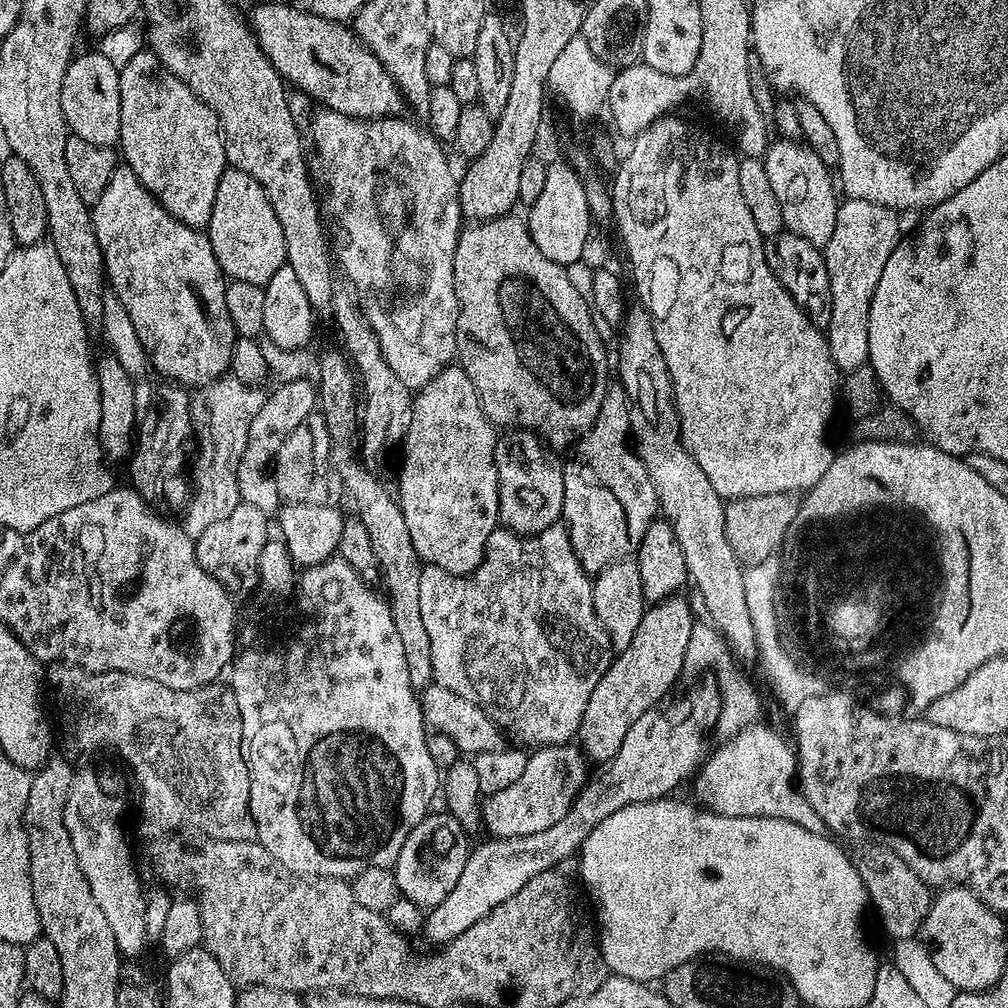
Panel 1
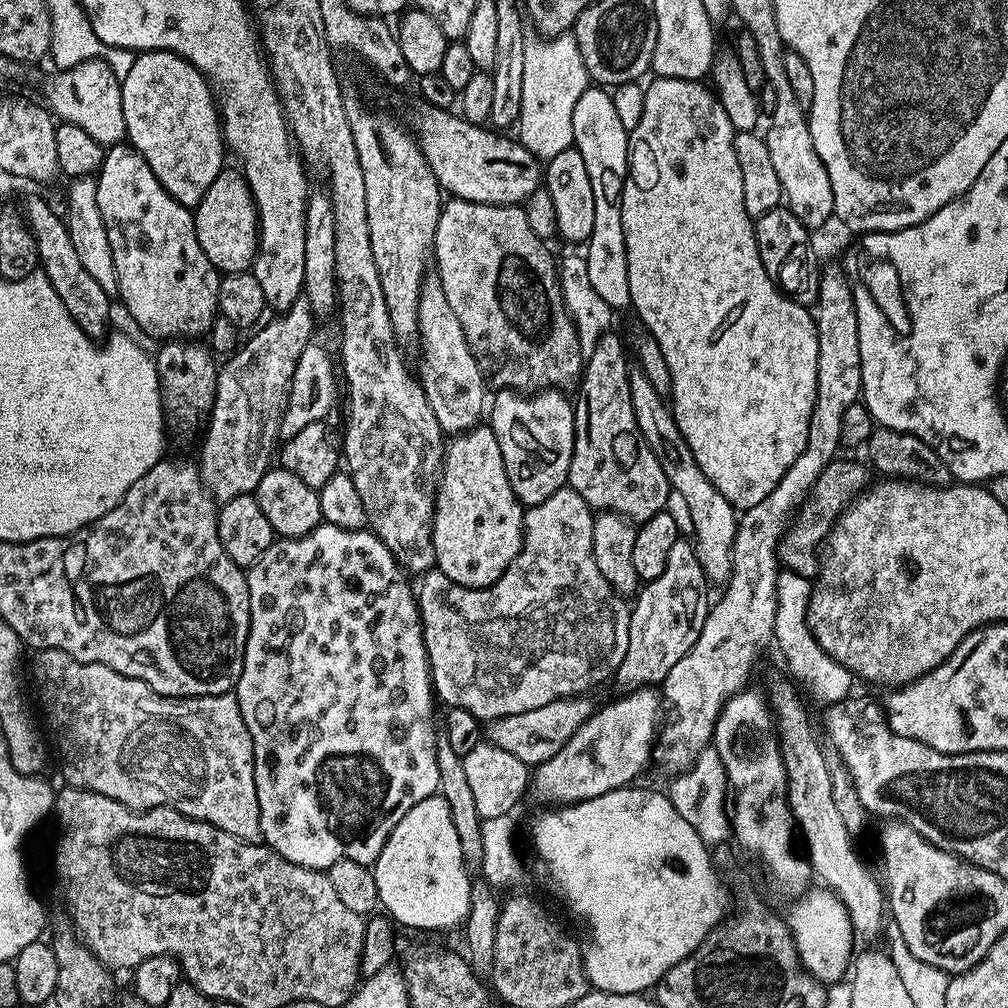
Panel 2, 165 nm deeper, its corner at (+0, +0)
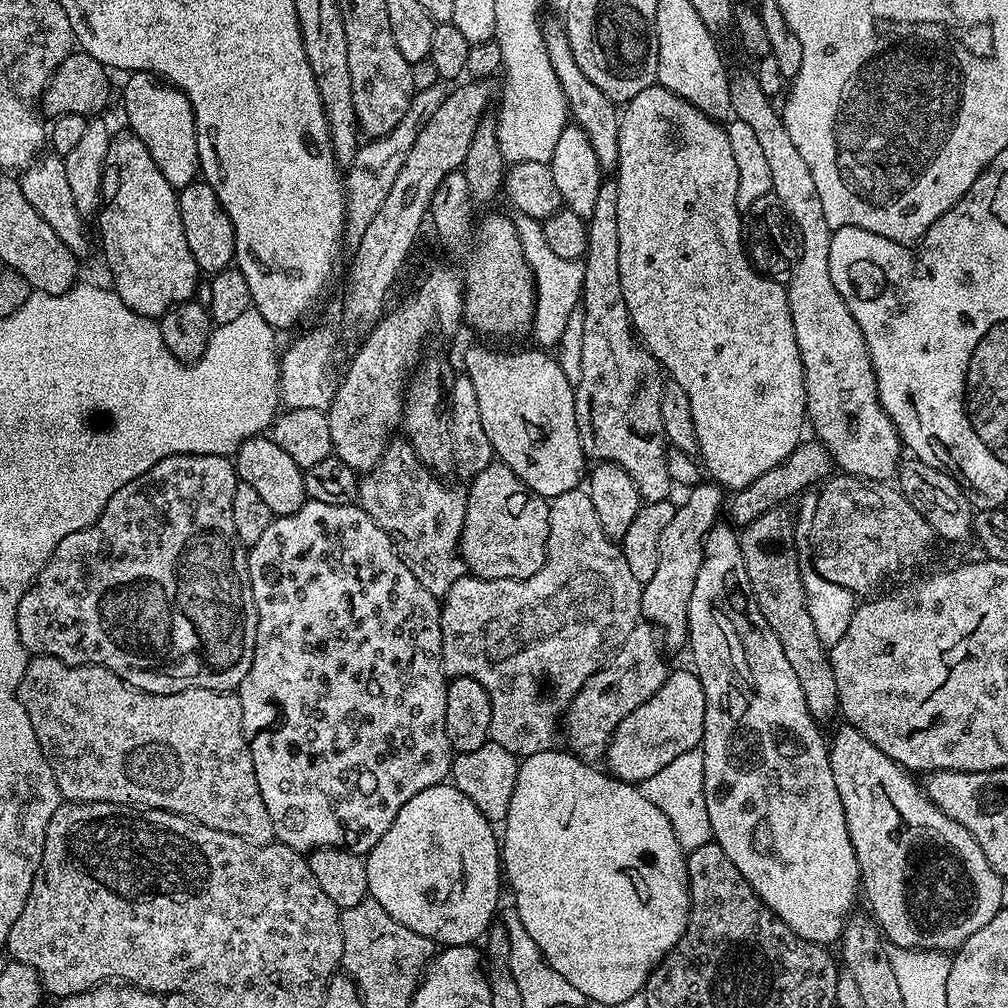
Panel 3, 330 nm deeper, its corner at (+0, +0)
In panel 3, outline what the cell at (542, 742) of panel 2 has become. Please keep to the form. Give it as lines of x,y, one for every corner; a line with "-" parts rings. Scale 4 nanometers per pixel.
641,622
630,630
626,642
622,642
622,646
585,682
568,706
567,747
573,756
596,762
599,756
601,759
607,753
614,730
618,730
618,722
622,722
630,710
638,710
638,706
642,706
642,702
651,698
668,680
670,667
664,661
664,655
662,637
653,625

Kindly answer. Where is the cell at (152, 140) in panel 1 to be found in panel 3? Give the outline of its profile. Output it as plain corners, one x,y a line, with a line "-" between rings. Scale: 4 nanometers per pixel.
133,72
125,80
128,80
124,84
127,127
135,136
142,138
142,146
150,150
154,166
162,170
162,178
166,178
172,188
179,190
192,184
200,176
200,159
194,110
186,94
150,72

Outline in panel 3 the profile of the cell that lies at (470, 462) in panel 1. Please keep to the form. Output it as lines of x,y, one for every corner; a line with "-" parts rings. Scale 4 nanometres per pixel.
493,462
473,477
466,488
466,516
460,534
460,557
471,575
483,580
525,580
542,570
548,553
548,531
550,530
549,501
532,492
510,470
510,466

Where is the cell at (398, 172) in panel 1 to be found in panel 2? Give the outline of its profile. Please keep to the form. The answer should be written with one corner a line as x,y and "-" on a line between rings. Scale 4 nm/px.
435,274
425,279
420,291
418,330
421,360
418,381
424,388
438,426
446,434
466,432
481,421
480,414
486,406
486,378
466,342
458,318
454,318
454,310
450,310
450,302
446,302
446,294
442,294
442,282

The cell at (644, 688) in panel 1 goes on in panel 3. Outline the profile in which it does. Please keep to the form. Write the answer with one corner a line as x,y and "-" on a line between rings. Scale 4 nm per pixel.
701,482
689,487
687,492
684,504
676,504
674,518
670,518
666,530
662,530
662,538
658,538
658,571
650,582
642,585
640,594
640,615
658,629
663,647
668,650
683,649
687,645
690,594
694,591
694,578
698,578
698,570
702,570
704,540
718,523
716,515
720,507
723,509
726,504
725,489
715,482

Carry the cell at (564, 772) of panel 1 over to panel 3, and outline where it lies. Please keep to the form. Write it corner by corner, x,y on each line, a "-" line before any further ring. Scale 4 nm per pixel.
673,671
668,680
638,710
630,710
618,730
614,730
606,753
607,771
617,780
643,782
662,766
670,766
674,758
687,752
697,751
704,739
706,722
706,694
695,671

